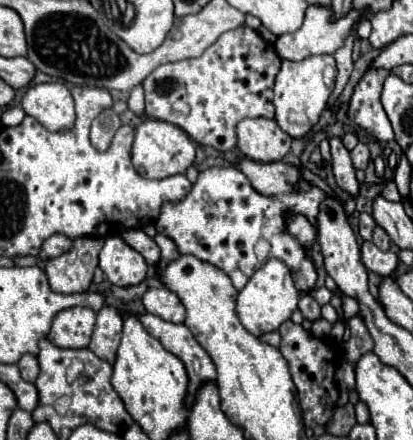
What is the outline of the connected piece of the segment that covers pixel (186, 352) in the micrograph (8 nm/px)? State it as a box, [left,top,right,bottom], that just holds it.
[135,313,215,405]

